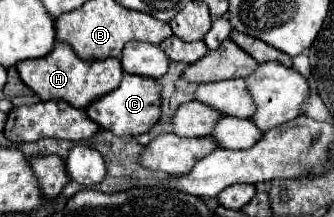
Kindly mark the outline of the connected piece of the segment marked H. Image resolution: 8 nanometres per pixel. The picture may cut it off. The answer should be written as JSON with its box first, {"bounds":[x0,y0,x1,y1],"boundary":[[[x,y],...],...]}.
{"bounds":[16,42,124,108],"boundary":[[[56,42],[54,50],[48,56],[18,62],[16,70],[22,78],[22,82],[28,88],[32,88],[40,96],[40,100],[66,100],[74,108],[86,108],[98,96],[112,92],[124,76],[124,70],[122,70],[122,64],[118,58],[84,62],[82,58],[78,58],[74,48],[64,42]]]}

